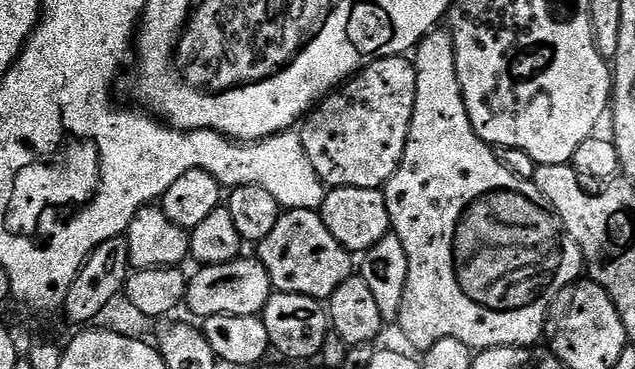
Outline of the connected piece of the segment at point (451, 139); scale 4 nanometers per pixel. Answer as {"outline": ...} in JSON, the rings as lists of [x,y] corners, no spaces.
{"outline":[[[436,27],[421,38],[413,50],[413,64],[417,75],[417,99],[413,103],[409,139],[405,143],[405,151],[397,171],[388,179],[383,189],[389,207],[391,232],[397,235],[397,239],[401,239],[401,247],[405,247],[405,255],[409,259],[409,279],[405,279],[405,295],[401,299],[397,328],[403,332],[404,339],[412,345],[410,348],[419,349],[418,351],[426,351],[433,347],[433,343],[441,343],[441,339],[461,339],[461,343],[465,343],[465,347],[472,351],[538,346],[538,341],[544,340],[547,317],[557,295],[561,295],[563,289],[568,289],[584,276],[581,247],[575,242],[573,235],[569,235],[563,220],[559,218],[559,212],[549,203],[549,199],[545,199],[545,195],[541,195],[534,180],[518,177],[509,166],[503,164],[500,154],[492,146],[486,145],[477,135],[477,131],[473,131],[473,123],[465,111],[465,99],[461,95],[457,79],[455,48],[450,32],[446,28]]]}

